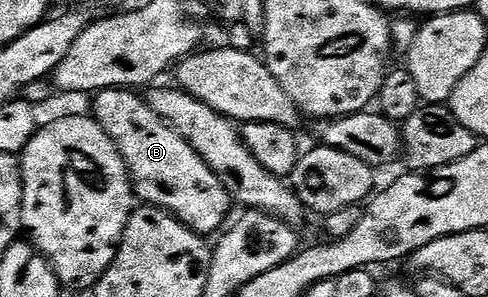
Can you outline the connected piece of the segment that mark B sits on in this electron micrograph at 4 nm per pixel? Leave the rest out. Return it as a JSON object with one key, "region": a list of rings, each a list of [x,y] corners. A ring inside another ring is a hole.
{"region":[[[106,88],[102,92],[95,93],[93,100],[96,101],[90,109],[91,115],[122,154],[124,164],[128,167],[128,177],[132,179],[135,199],[153,208],[160,208],[163,212],[169,212],[171,216],[177,216],[190,230],[200,233],[205,238],[211,237],[211,232],[219,233],[225,227],[224,219],[227,218],[228,211],[234,208],[234,201],[207,162],[176,133],[171,125],[160,119],[143,95],[123,88]]]}

